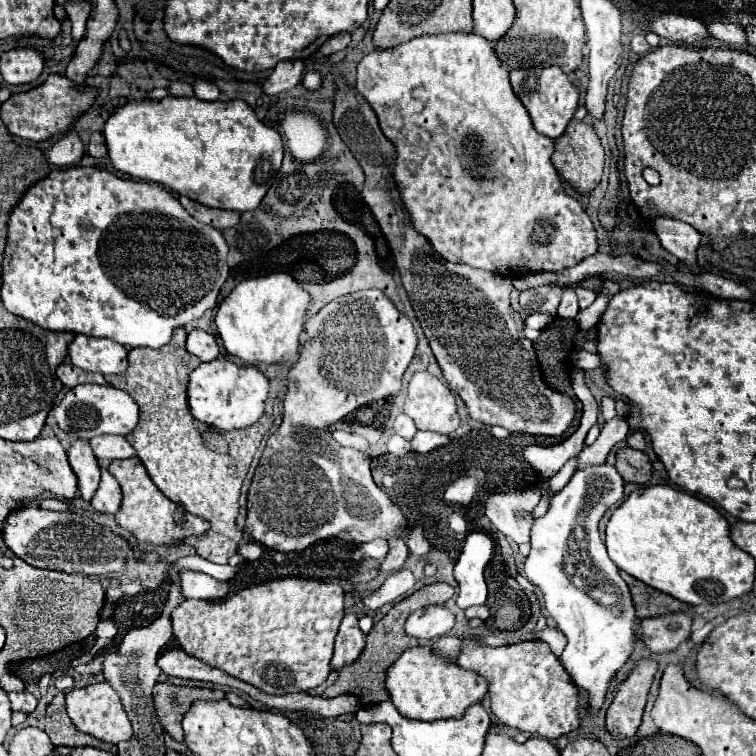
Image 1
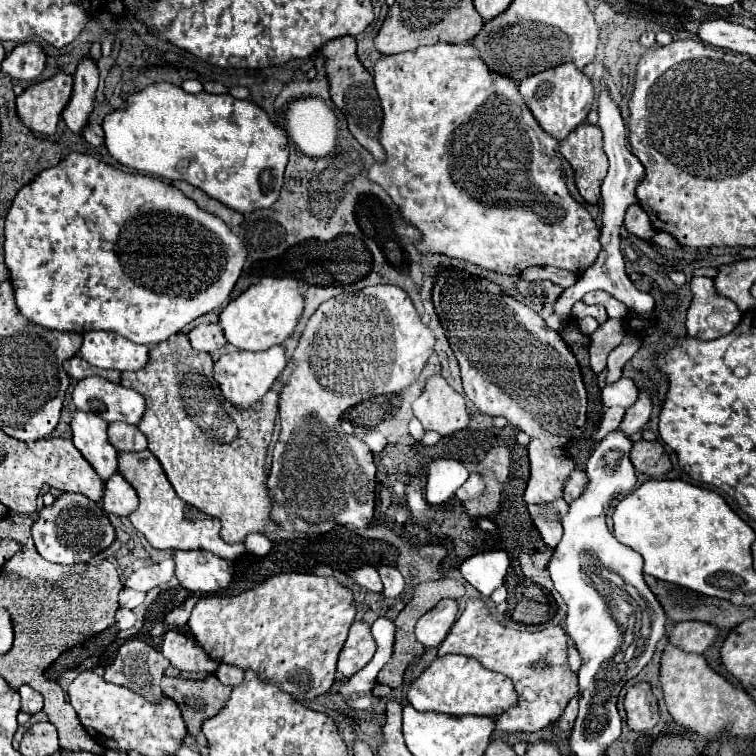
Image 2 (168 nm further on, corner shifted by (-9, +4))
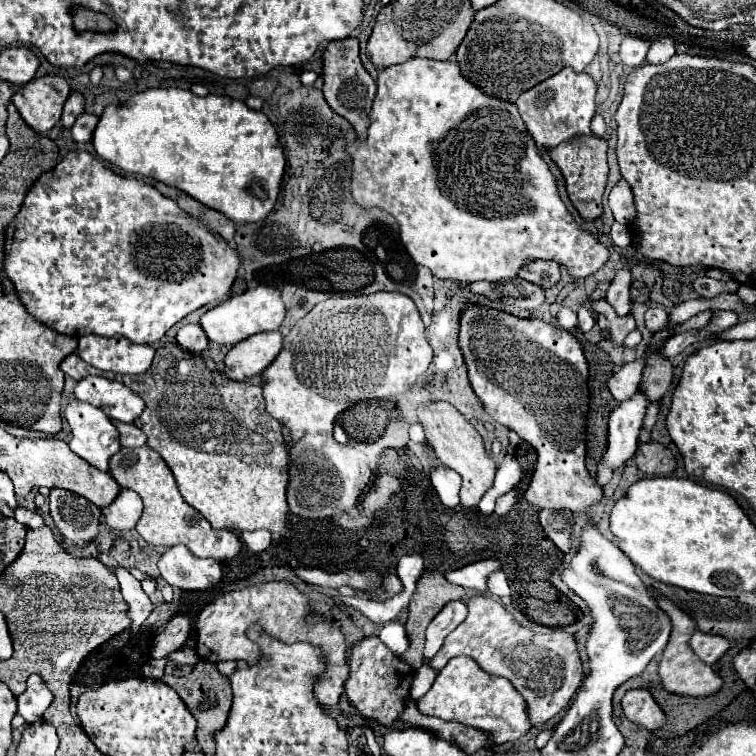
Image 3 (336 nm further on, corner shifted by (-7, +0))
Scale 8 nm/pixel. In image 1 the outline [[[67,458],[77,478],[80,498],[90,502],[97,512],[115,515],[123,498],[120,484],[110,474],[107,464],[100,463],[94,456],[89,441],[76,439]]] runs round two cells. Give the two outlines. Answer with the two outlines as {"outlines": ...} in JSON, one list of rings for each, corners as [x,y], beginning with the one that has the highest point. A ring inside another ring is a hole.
{"outlines":[[[[76,439],[67,452],[67,458],[77,478],[78,495],[84,502],[92,501],[101,479],[101,469],[89,441]]],[[[100,463],[99,467],[101,479],[90,504],[97,512],[115,515],[123,498],[120,484],[110,474],[106,463]]]]}

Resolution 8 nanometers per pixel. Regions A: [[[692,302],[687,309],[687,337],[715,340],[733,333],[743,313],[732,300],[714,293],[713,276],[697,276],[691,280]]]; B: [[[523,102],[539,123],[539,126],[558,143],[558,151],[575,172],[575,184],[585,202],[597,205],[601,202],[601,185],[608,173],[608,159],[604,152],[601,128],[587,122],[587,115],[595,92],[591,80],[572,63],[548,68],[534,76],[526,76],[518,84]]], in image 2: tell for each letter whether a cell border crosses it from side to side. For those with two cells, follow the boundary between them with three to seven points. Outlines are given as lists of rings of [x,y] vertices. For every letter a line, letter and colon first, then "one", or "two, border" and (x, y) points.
A: one
B: two, border (586, 121), (577, 125), (557, 142)

